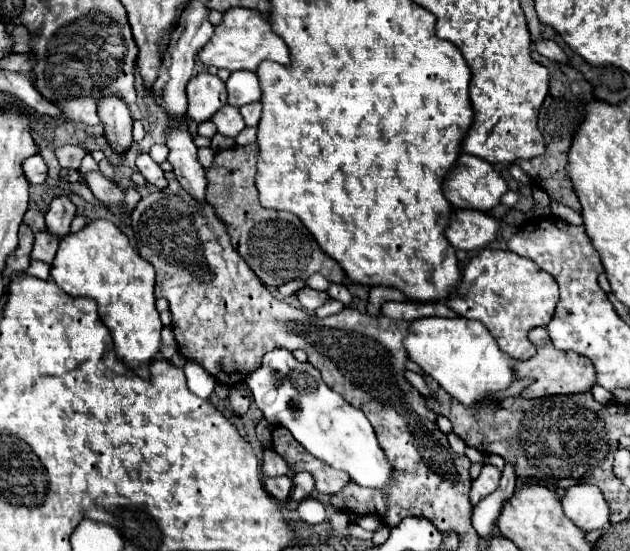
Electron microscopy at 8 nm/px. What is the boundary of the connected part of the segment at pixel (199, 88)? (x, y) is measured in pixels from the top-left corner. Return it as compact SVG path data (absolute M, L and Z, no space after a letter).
M202 71L188 81L186 97L188 97L186 117L194 123L204 123L222 105L226 105L226 87L218 75Z

